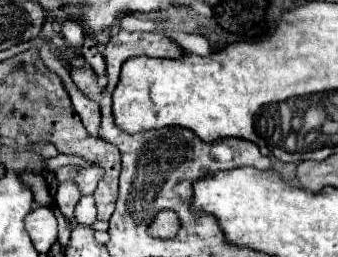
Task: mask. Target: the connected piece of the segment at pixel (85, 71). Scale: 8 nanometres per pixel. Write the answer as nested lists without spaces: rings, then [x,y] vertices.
[[[84,65],[82,69],[70,69],[72,81],[74,85],[88,97],[88,99],[98,99],[100,95],[100,87],[98,87],[98,77],[94,75],[90,65]]]

